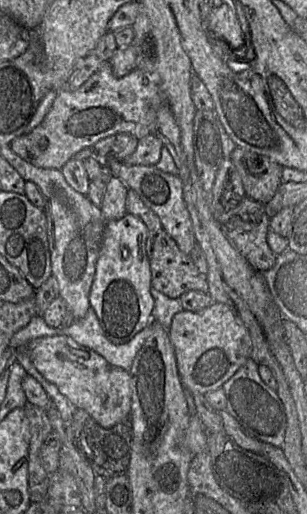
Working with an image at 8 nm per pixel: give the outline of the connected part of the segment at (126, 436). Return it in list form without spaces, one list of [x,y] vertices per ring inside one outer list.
[[[74,408],[70,420],[72,440],[79,452],[94,466],[96,475],[109,479],[115,474],[125,473],[131,454],[132,429],[129,422],[103,428],[84,410]]]

